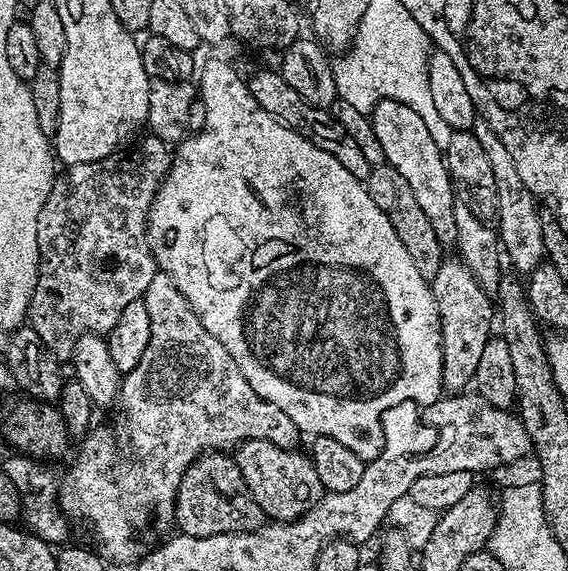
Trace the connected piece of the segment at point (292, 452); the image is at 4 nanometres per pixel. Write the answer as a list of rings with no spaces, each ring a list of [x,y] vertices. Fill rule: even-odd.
[[[251,439],[236,446],[235,460],[243,475],[243,483],[247,483],[255,503],[259,503],[259,507],[265,512],[269,521],[294,521],[307,511],[311,511],[311,507],[315,507],[315,503],[321,501],[322,497],[317,493],[319,474],[315,472],[312,456],[308,452],[300,453],[299,450],[300,448],[297,447],[284,449],[263,439]]]

